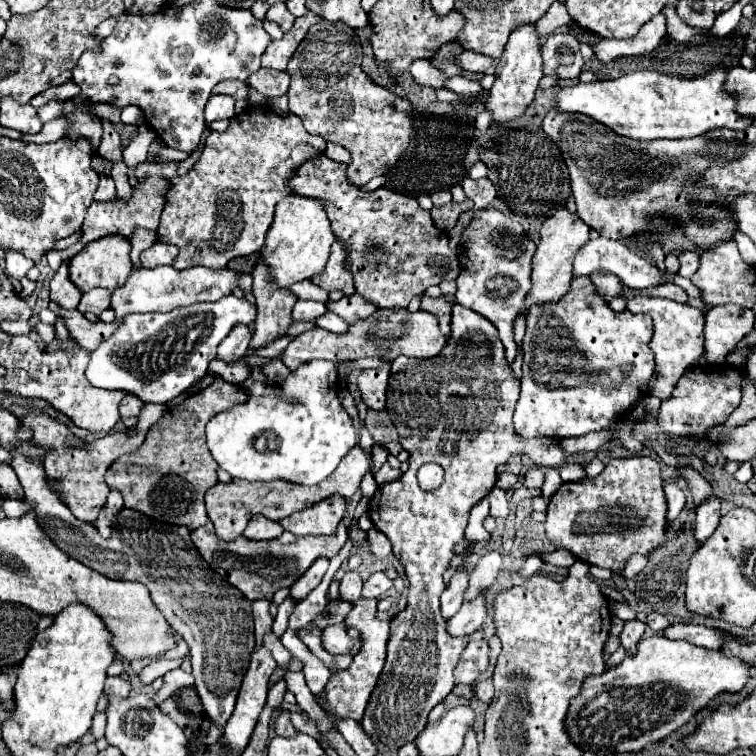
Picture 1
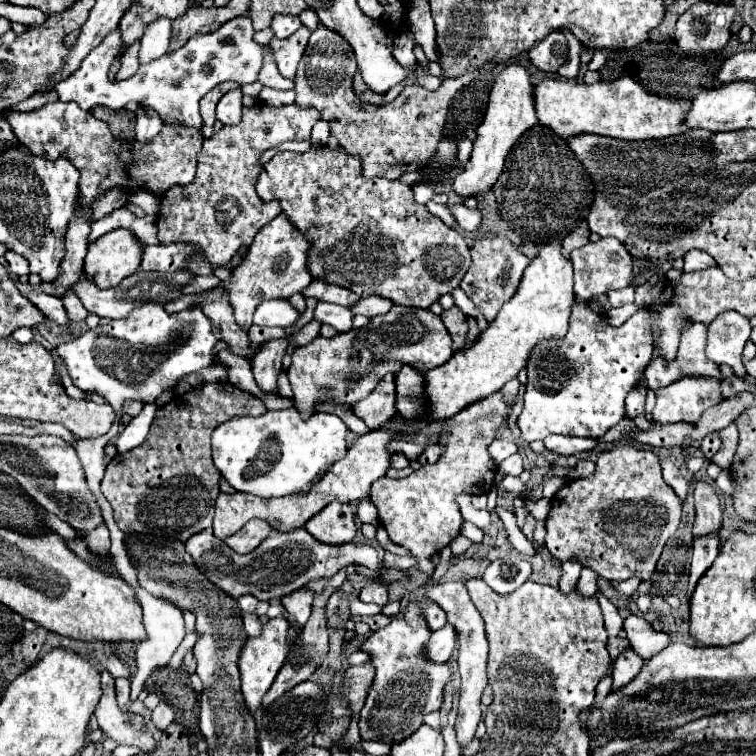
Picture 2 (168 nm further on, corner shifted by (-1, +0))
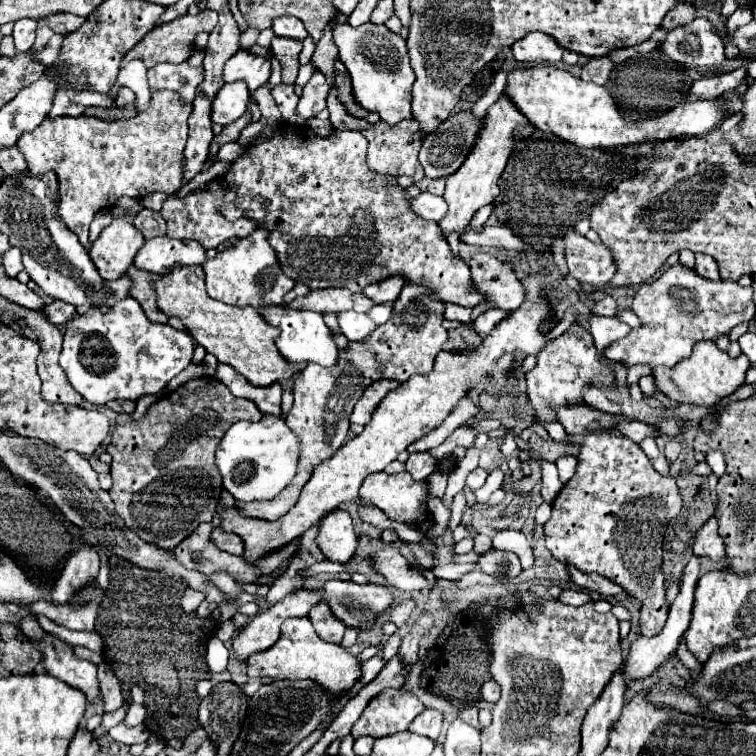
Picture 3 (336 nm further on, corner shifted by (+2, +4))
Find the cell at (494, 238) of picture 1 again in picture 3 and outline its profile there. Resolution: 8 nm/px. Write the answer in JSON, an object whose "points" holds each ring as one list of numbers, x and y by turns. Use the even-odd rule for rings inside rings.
{"points":[[476,253,470,261,470,271,478,289,486,293,488,305,516,311,524,303,524,285,514,275,510,263,502,263,488,253]]}

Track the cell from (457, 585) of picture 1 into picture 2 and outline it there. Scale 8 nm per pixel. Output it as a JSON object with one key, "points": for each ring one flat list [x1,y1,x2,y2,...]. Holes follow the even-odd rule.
{"points":[[431,603,425,609,425,619,427,619,431,631,437,631,437,629,441,629,447,623,447,613,437,603]]}

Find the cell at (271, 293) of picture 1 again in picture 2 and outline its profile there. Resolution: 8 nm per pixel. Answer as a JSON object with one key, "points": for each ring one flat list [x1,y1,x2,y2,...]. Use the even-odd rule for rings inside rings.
{"points":[[271,339,265,341,257,355,251,357,251,367,253,367,253,375,257,385,263,391,277,391,277,375,283,369,281,367,281,359,287,351,287,341,285,339]]}

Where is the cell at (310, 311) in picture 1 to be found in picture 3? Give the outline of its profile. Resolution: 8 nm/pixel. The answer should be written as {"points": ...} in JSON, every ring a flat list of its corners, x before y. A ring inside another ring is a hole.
{"points":[[356,311,340,313,338,321,340,321,340,329,344,331,346,339,356,341,356,343,364,343,376,329,376,323,368,315,356,313]]}

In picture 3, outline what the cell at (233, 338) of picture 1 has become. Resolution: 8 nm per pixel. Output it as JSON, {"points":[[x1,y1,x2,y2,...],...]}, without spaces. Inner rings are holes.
{"points":[[256,229,248,237,238,239,232,247,220,251,214,259,208,259,202,265,202,271,208,295,236,307,254,305,256,301,264,299,266,305,282,305,284,295,294,287,294,281,282,273,278,261,274,259,274,249,270,249,270,243,266,241,266,229]]}

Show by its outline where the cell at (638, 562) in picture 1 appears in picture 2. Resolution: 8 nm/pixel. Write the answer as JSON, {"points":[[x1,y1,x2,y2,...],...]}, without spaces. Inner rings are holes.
{"points":[[633,577,633,579,627,579,627,581,623,581,623,583,611,583,619,593,625,593,625,595,633,595,635,593,635,589,639,587,639,583,641,583,641,579,639,577]]}

